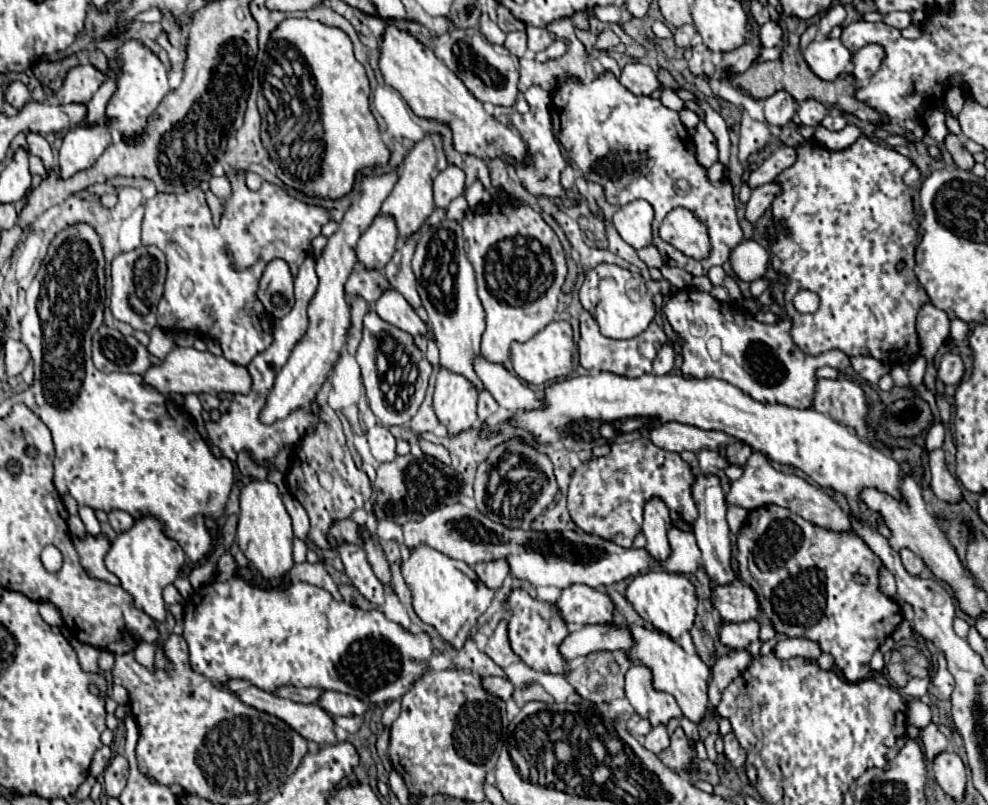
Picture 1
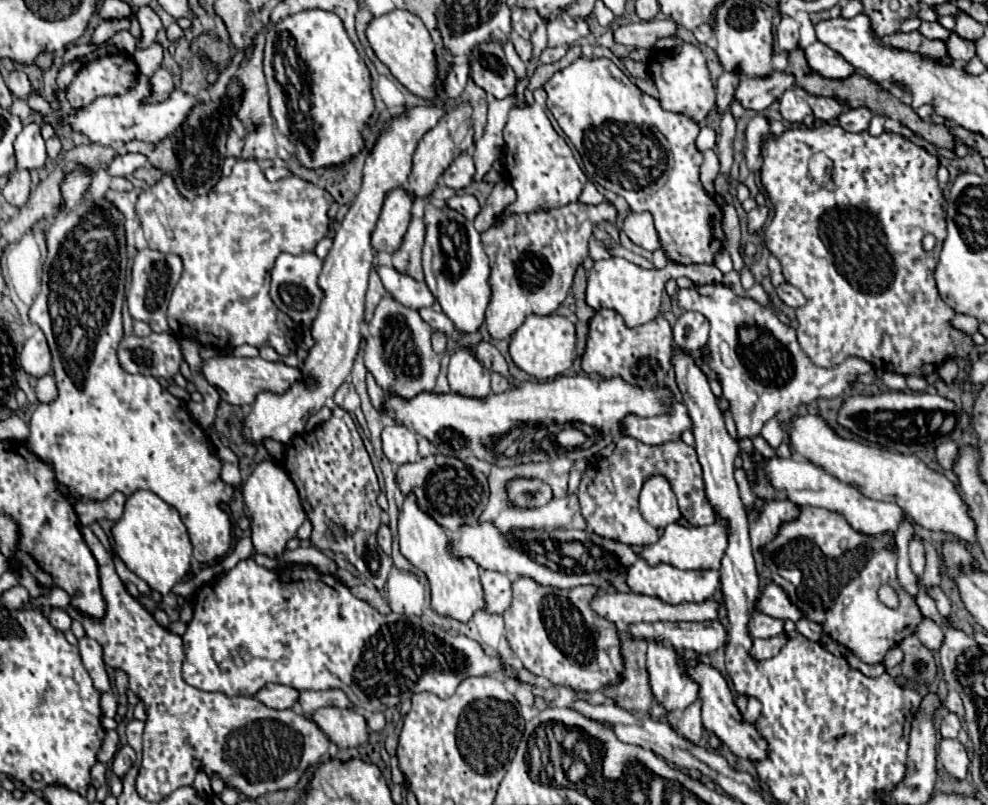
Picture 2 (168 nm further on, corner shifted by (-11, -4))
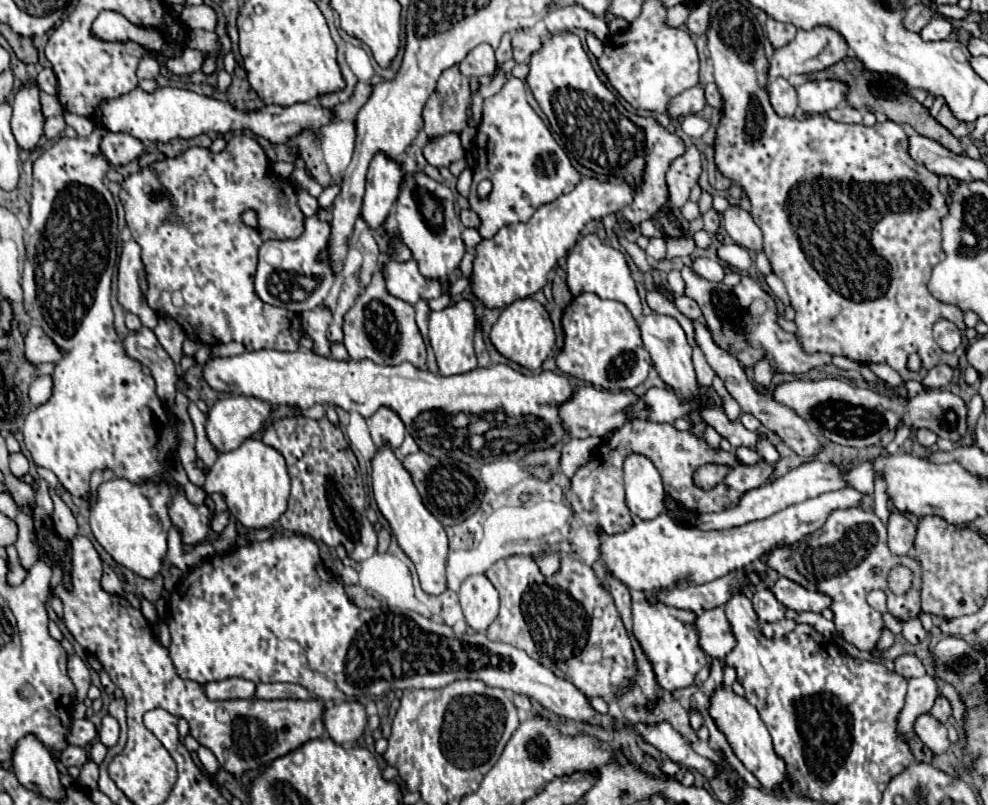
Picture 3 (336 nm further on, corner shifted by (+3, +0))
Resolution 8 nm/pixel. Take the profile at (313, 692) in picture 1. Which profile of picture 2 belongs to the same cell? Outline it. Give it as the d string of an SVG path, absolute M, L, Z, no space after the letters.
M266 685L254 697L272 709L292 709L298 703L298 691L286 685Z

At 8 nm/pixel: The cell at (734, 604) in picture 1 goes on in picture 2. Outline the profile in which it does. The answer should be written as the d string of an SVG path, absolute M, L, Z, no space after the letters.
M774 583L764 587L764 591L756 603L756 609L770 617L776 617L776 619L792 619L792 621L804 619L802 613L798 613L798 609L794 609L794 603L790 601L790 597L786 597L786 591Z

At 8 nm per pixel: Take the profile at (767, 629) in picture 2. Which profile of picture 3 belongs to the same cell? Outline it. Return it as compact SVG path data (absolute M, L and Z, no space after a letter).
M766 587L756 589L756 593L752 595L752 605L760 623L774 623L784 619L786 609L776 601L776 597L772 597L772 591L768 591Z

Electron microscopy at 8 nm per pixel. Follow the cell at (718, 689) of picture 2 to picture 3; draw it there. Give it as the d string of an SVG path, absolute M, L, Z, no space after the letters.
M718 687L714 691L714 695L710 697L708 713L714 719L716 727L724 733L734 755L744 763L744 767L748 771L752 771L756 775L756 779L762 783L762 787L778 789L778 787L786 785L784 761L780 761L780 757L776 757L776 753L772 749L772 739L770 739L770 733L766 729L764 721L760 719L758 711L744 697L738 697L732 689L728 691L726 687Z

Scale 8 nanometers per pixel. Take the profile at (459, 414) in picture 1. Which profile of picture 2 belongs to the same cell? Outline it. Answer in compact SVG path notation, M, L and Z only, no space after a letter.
M468 347L452 353L448 365L448 381L454 393L468 397L490 395L490 371L474 357L472 349Z

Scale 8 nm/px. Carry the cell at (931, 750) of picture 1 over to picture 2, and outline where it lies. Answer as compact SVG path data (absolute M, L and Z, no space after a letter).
M948 713L942 723L940 723L940 733L942 737L950 737L950 739L956 739L958 737L958 731L960 731L960 719L956 713Z

